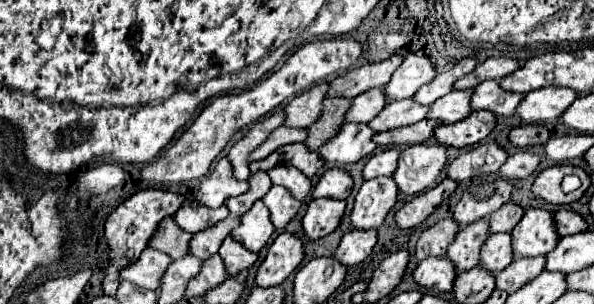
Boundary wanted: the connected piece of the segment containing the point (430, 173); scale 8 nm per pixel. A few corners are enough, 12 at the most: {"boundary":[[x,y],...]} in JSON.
{"boundary":[[410,145],[392,175],[426,191],[448,161],[444,145]]}

